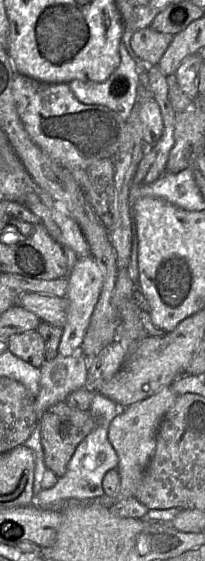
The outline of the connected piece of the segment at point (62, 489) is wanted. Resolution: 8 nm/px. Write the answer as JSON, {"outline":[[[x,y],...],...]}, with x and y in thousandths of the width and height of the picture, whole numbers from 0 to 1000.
{"outline":[[[454,699],[454,711],[439,724],[439,734],[463,749],[463,763],[415,779],[415,783],[376,795],[361,809],[351,811],[317,845],[283,852],[278,861],[239,870],[205,872],[185,881],[166,882],[166,897],[200,907],[278,907],[288,902],[327,895],[410,895],[483,888],[507,882],[498,870],[498,856],[517,841],[541,836],[571,836],[576,813],[527,784],[527,765],[546,749],[576,740],[585,724],[532,709],[493,704],[478,699]]]}

